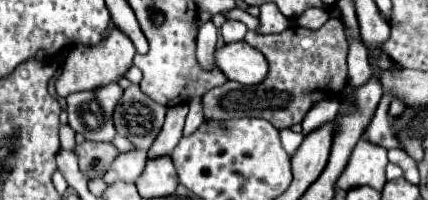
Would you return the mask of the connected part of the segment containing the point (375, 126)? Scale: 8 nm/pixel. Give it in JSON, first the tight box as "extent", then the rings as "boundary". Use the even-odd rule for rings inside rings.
{"extent":[364,95,402,149],"boundary":[[[386,95],[386,97],[380,101],[380,105],[378,105],[378,109],[376,109],[376,113],[374,113],[374,119],[372,119],[370,127],[366,129],[364,139],[372,141],[372,143],[378,143],[378,145],[382,145],[384,149],[394,149],[394,147],[402,149],[402,145],[398,145],[398,137],[394,137],[394,131],[390,129],[390,123],[388,123],[388,105],[390,105],[388,99],[390,99],[390,97]]]}

